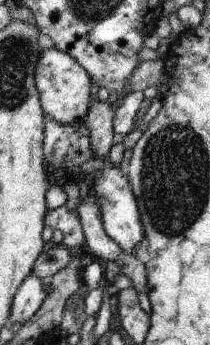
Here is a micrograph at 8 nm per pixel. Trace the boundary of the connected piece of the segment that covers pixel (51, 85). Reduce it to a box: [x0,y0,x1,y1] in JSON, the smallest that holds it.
[37,49,91,125]

